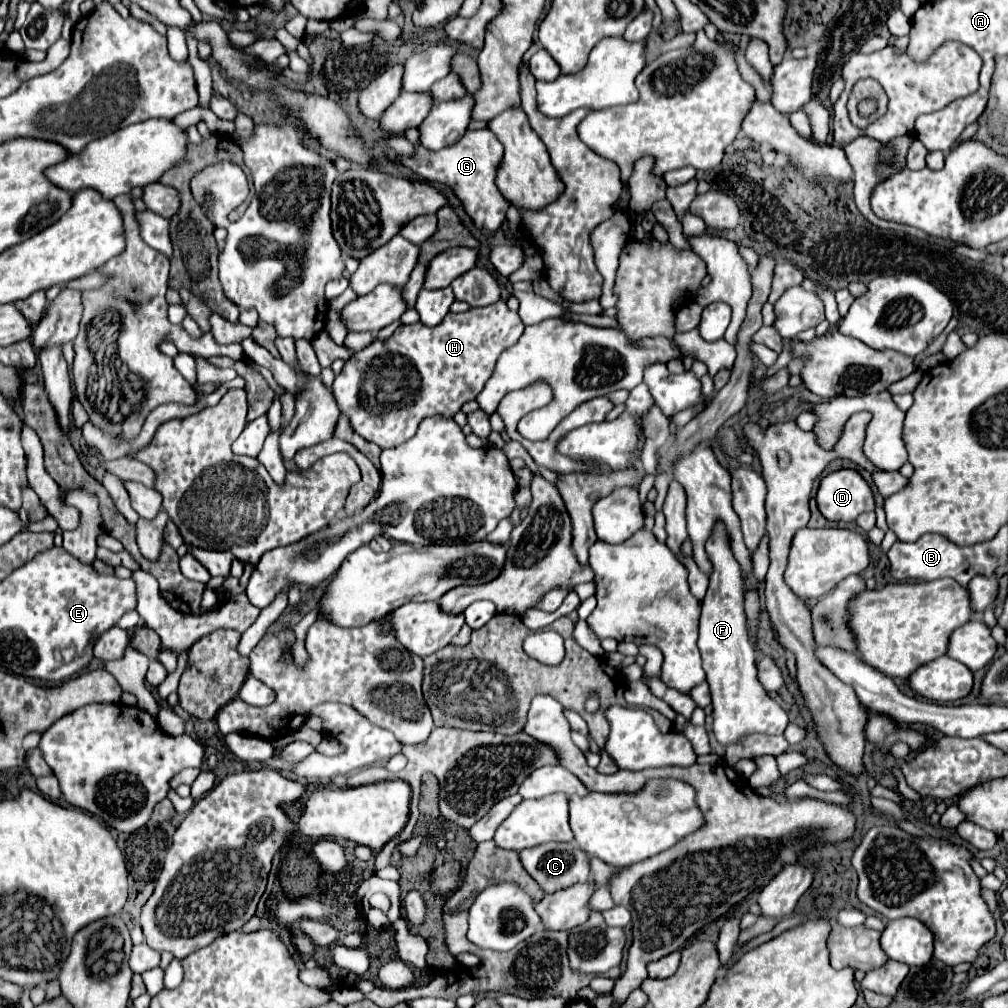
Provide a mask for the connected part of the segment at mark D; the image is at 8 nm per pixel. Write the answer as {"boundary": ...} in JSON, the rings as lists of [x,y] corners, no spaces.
{"boundary":[[[840,469],[820,481],[816,493],[818,509],[828,521],[856,521],[858,515],[874,511],[870,485],[856,469]]]}

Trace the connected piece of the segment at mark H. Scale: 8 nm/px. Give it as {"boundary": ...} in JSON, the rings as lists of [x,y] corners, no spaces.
{"boundary":[[[504,301],[492,303],[488,307],[468,309],[460,315],[448,313],[436,327],[426,327],[422,323],[400,325],[390,339],[376,341],[346,361],[342,373],[334,379],[332,395],[340,413],[350,419],[354,433],[362,435],[370,443],[380,445],[382,449],[396,447],[414,437],[422,419],[432,415],[452,419],[466,401],[476,399],[494,373],[494,365],[500,353],[512,347],[520,339],[522,331],[522,319],[516,311],[510,311]]]}

